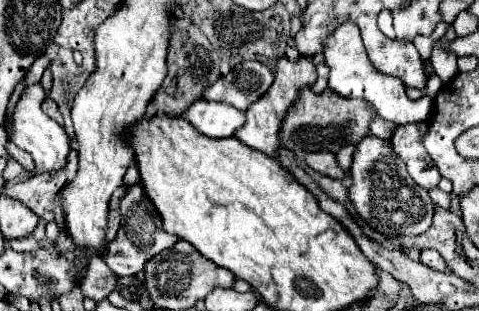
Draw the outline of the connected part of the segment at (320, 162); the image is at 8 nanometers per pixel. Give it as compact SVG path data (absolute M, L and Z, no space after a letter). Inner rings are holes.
M312 153L312 155L306 155L306 165L312 169L312 171L318 171L322 175L328 175L332 179L346 179L348 173L338 169L336 165L336 159L334 159L334 153Z

